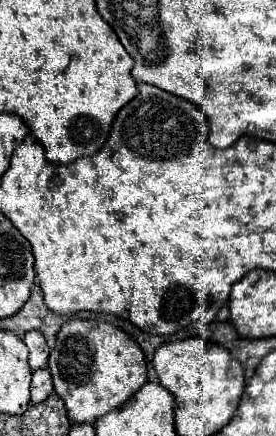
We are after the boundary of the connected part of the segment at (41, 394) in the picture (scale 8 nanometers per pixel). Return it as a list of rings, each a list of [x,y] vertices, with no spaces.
[[[46,368],[36,370],[36,372],[32,374],[30,392],[32,392],[32,404],[44,402],[44,400],[54,392],[54,390],[52,390],[52,378],[50,378],[50,372],[48,372]]]

